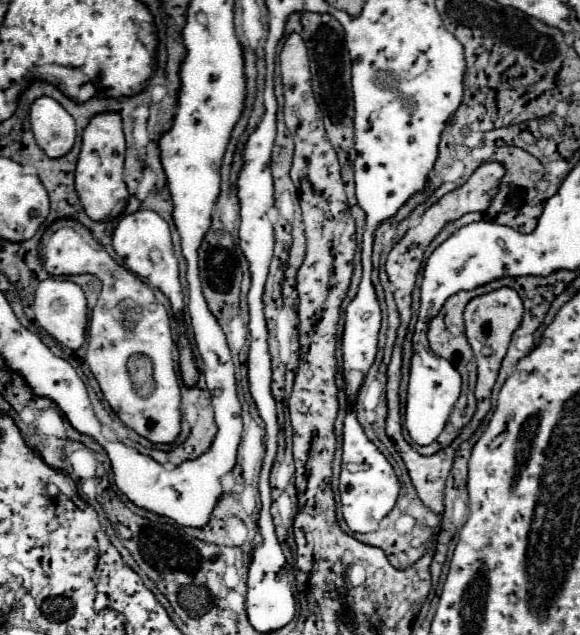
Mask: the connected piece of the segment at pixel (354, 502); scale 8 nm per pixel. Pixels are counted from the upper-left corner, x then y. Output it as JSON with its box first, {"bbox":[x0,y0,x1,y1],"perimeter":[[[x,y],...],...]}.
{"bbox":[341,412,399,533],"perimeter":[[[348,412],[343,428],[343,463],[341,463],[341,511],[353,533],[369,533],[395,507],[399,497],[399,481],[385,455],[367,439],[355,412]]]}

